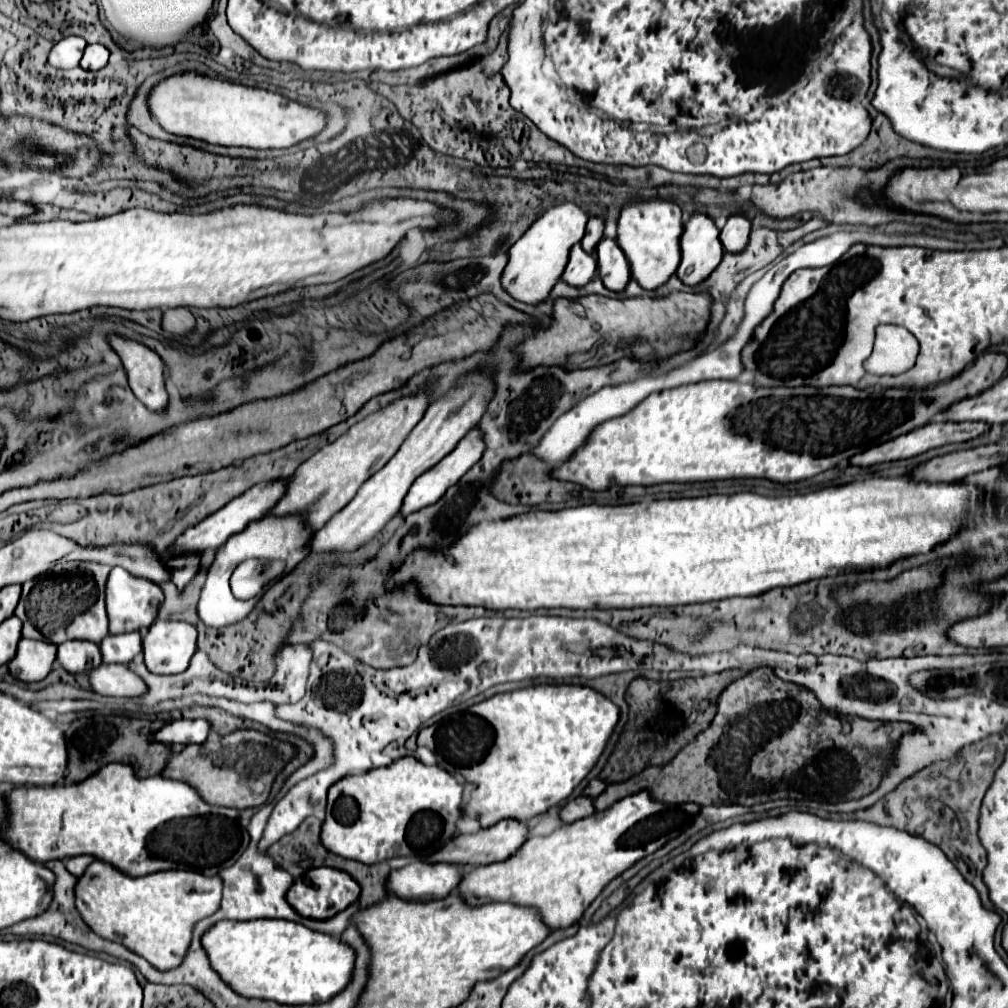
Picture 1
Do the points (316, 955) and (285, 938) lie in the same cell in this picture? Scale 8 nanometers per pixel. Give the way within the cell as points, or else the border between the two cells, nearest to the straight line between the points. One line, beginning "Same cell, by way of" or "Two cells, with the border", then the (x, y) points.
Same cell, by way of (298, 946)

